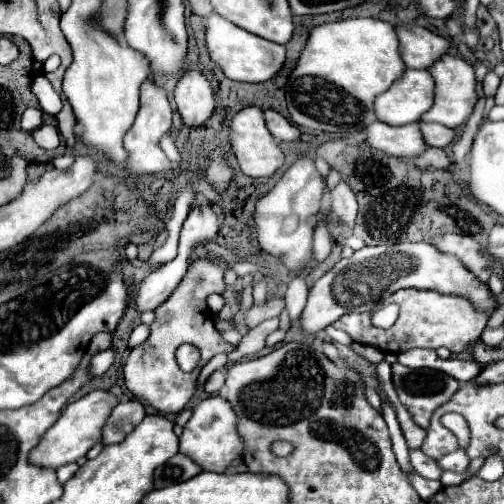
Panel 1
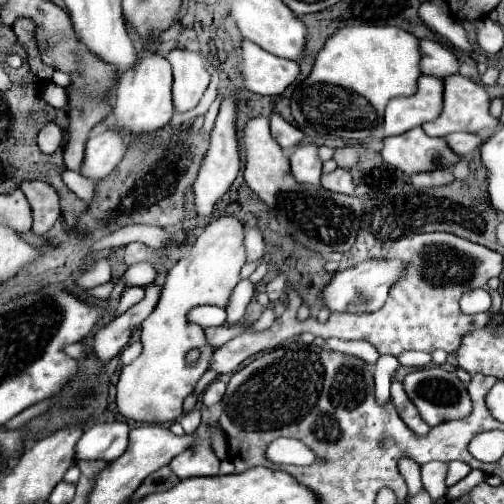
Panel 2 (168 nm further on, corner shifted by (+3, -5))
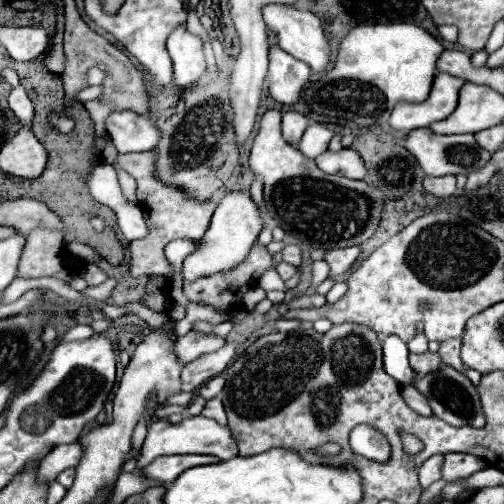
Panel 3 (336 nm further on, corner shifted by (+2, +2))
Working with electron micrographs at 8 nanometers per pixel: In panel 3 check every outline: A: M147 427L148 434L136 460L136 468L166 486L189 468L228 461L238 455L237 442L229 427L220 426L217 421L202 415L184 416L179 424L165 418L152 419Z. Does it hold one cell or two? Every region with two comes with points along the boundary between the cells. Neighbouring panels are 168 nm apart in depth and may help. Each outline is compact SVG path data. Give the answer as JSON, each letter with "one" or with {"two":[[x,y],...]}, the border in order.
{"A":{"two":[[219,460],[214,455],[206,453],[167,454],[153,459],[140,470]]}}

